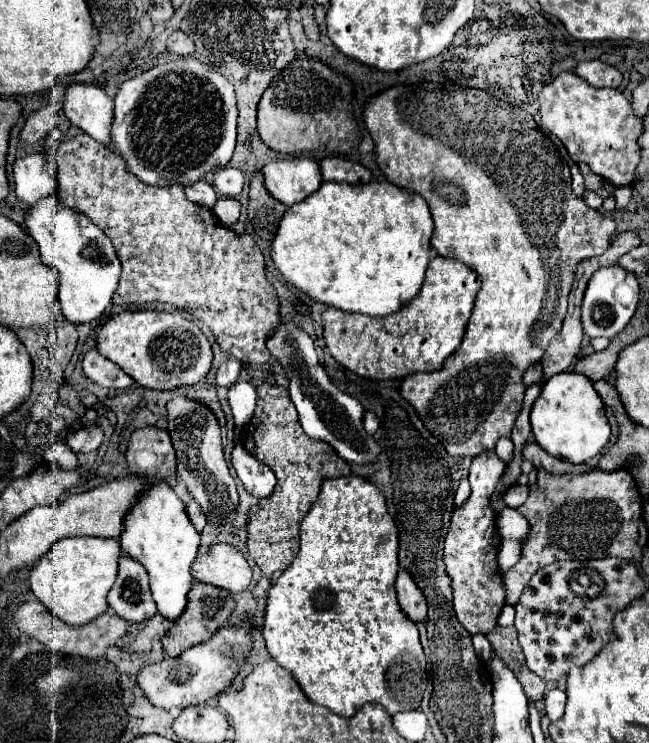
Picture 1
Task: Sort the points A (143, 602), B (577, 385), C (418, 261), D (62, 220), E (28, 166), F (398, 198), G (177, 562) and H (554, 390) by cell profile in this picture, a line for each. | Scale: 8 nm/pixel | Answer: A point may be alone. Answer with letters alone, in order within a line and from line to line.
A
B H
C F
D
E
G

